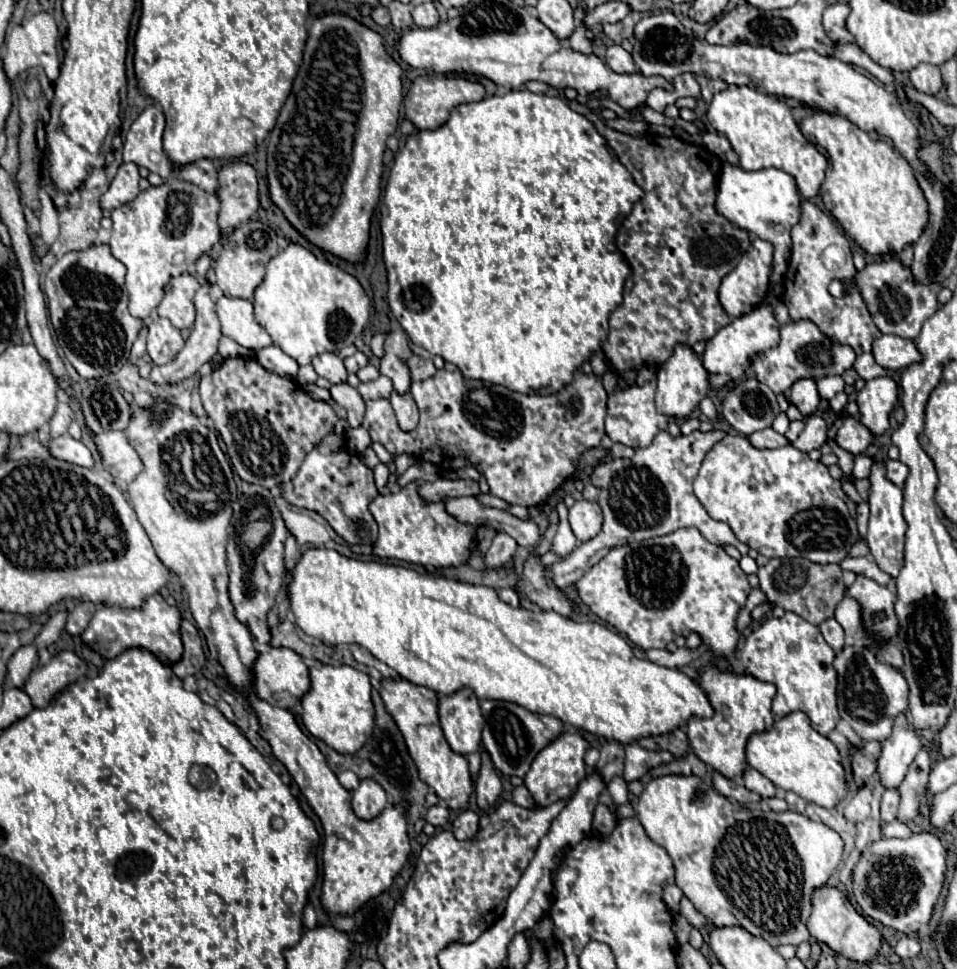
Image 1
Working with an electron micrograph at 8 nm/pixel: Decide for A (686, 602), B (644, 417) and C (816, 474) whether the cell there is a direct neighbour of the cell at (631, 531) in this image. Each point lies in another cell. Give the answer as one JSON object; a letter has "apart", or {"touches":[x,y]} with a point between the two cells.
{"A":{"touches":[645,540]},"B":{"touches":[650,443]},"C":{"touches":[704,505]}}

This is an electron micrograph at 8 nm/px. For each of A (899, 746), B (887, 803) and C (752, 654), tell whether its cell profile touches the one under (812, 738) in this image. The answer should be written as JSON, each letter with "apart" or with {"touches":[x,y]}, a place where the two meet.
{"A":"apart","B":"apart","C":{"touches":[808,718]}}

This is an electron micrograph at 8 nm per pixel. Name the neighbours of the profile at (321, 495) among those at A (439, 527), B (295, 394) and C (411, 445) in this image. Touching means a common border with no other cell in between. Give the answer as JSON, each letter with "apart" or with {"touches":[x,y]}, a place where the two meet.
{"A":{"touches":[374,518]},"B":{"touches":[304,459]},"C":"apart"}

